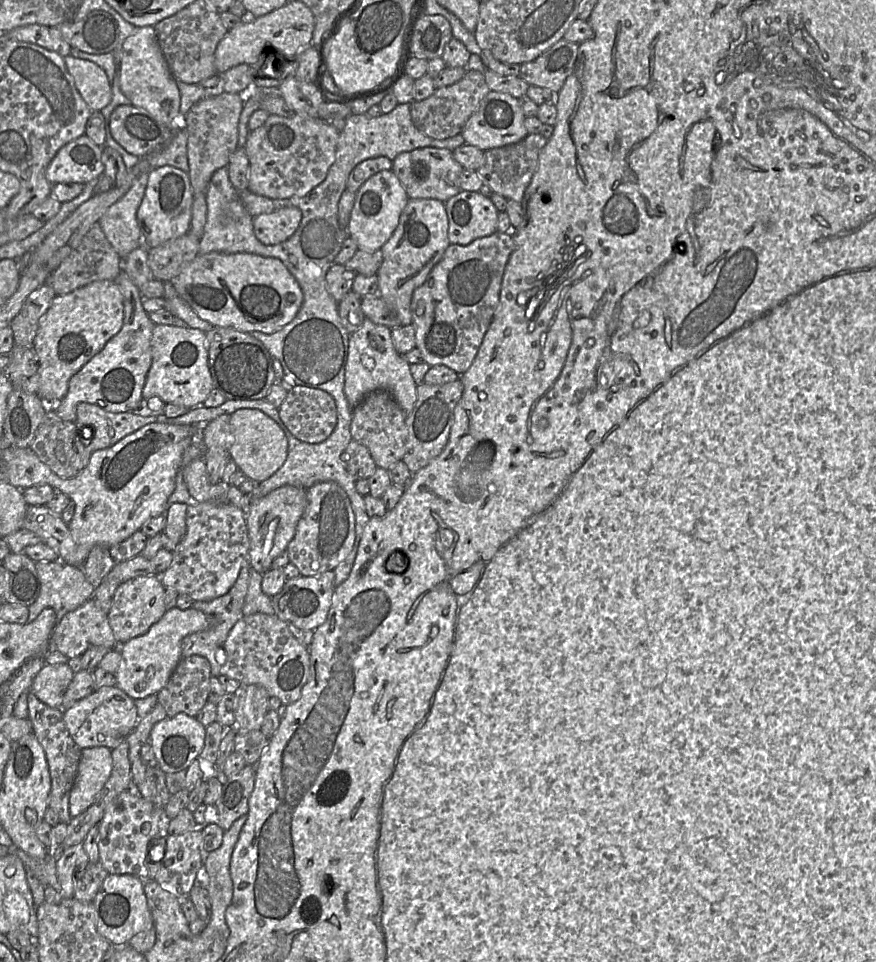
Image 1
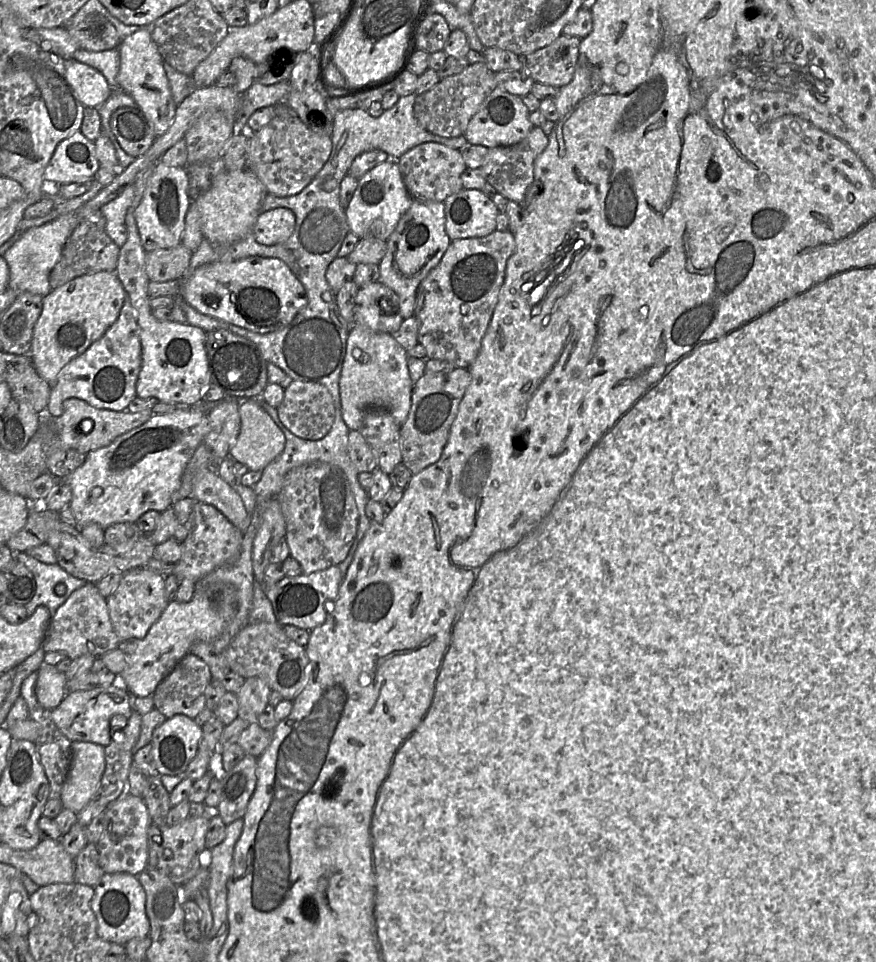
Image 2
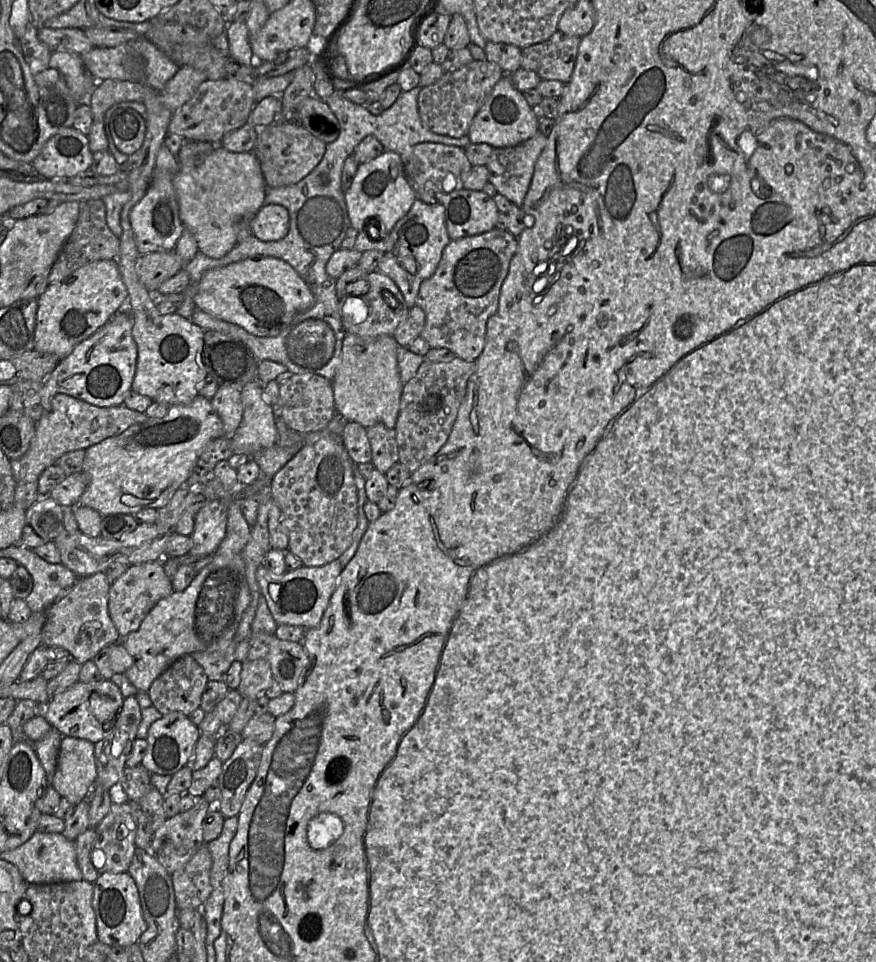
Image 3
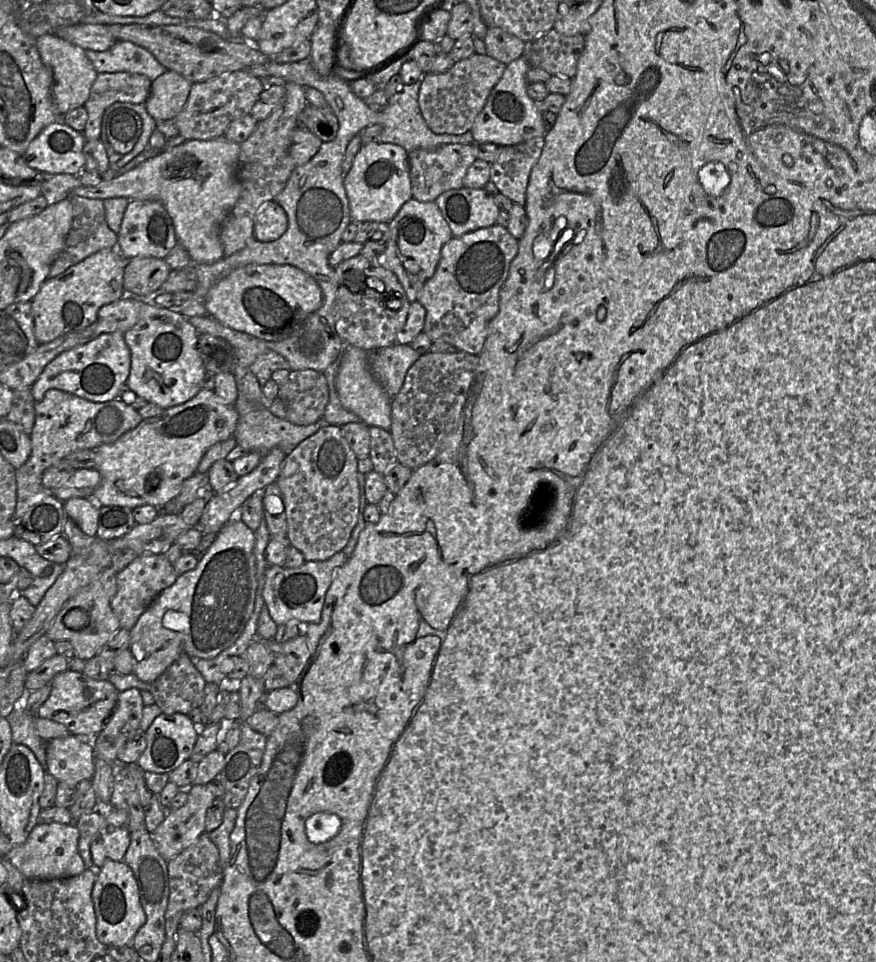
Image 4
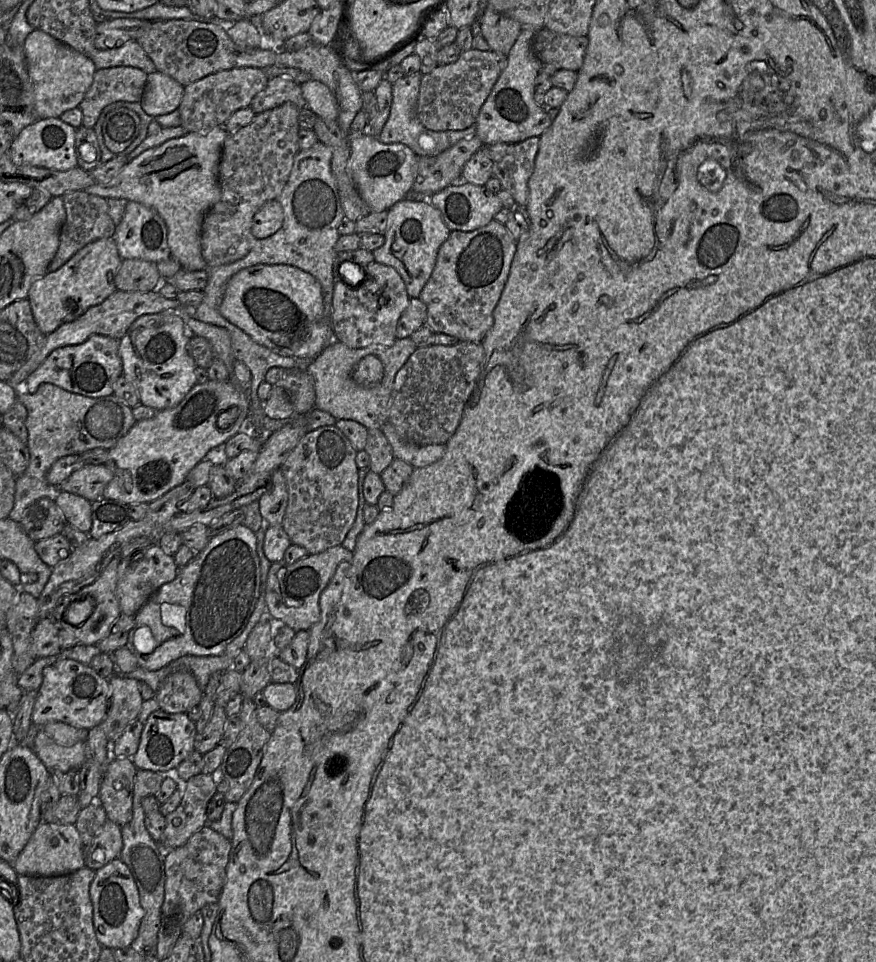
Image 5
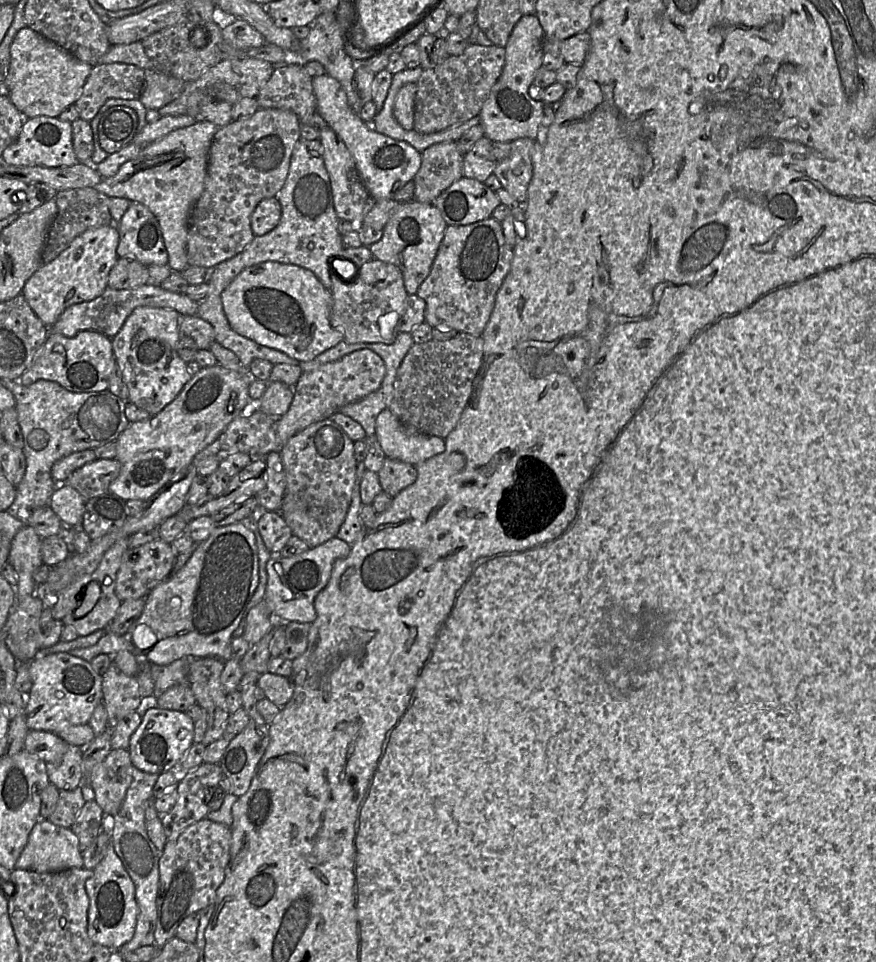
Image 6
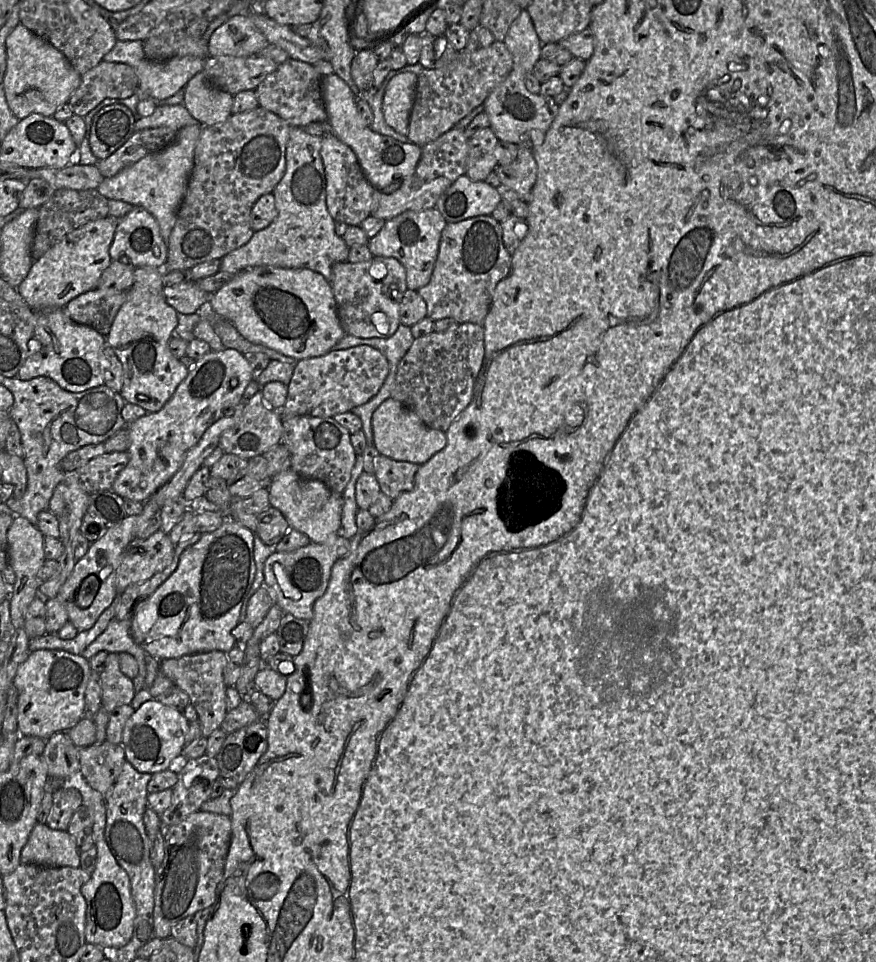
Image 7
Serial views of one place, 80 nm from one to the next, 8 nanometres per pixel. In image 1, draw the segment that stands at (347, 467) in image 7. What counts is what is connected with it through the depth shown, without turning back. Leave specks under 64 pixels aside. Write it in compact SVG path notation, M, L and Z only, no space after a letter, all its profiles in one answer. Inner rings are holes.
M336 482L317 483L306 489L306 497L306 508L286 550L302 576L317 576L334 570L351 552L355 542L355 514L347 493Z

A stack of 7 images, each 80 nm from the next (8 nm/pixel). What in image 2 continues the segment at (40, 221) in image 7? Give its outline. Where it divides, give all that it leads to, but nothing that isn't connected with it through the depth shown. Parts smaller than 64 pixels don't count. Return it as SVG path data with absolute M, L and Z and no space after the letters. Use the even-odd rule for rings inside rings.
M101 210L81 219L63 247L61 257L50 273L50 287L55 289L74 278L97 272L116 272L120 248L106 233L106 220Z

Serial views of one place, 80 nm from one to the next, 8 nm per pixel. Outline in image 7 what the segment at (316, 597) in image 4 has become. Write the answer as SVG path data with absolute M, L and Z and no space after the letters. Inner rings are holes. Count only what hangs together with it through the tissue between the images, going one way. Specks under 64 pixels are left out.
M333 536L323 543L310 543L308 546L299 548L292 552L274 551L265 561L264 585L269 592L273 593L276 604L286 613L306 621L310 621L314 615L314 603L320 598L328 587L334 563L351 551L351 540Z

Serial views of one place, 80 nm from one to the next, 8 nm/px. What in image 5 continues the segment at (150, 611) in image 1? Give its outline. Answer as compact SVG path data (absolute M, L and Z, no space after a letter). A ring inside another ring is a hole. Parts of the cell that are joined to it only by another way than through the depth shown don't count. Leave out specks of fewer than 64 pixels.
M159 545L143 548L129 557L121 559L118 567L116 597L120 610L125 615L136 615L152 595L164 584L173 581L178 574L174 556L167 555Z

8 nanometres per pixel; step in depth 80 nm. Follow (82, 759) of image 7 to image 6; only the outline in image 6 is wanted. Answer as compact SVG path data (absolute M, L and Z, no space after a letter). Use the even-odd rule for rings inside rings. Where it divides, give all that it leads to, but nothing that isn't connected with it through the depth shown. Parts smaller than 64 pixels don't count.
M112 749L90 776L94 798L108 818L116 815L121 808L132 782L132 769L129 751Z

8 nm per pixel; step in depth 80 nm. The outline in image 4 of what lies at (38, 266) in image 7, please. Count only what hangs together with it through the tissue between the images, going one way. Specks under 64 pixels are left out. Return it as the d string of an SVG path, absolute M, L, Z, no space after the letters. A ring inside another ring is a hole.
M117 249L101 250L56 277L48 278L32 298L34 334L39 344L50 342L93 324L101 307L123 297L123 275L126 263Z

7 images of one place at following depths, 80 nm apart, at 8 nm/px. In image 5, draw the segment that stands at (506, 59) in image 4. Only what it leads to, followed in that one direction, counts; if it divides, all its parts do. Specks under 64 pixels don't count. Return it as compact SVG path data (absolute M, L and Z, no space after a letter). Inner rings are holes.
M488 4L482 9L478 23L490 49L508 56L522 29L521 24L496 12Z

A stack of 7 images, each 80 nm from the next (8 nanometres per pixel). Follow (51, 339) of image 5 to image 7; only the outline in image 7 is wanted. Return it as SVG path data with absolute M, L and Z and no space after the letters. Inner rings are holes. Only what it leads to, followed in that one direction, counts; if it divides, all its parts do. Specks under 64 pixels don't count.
M193 280L164 286L162 291L167 304L180 314L195 314L208 300L208 294ZM95 289L75 297L63 309L72 321L89 326L107 337L118 311L126 301L126 296L127 292Z

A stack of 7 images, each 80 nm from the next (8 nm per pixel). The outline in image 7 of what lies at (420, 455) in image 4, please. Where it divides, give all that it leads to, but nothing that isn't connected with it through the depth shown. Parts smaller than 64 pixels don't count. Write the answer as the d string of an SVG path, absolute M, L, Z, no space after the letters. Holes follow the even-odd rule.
M461 323L455 329L443 332L432 331L425 336L415 338L398 363L391 397L414 411L428 427L446 432L471 402L477 378L482 371L484 352L483 324Z

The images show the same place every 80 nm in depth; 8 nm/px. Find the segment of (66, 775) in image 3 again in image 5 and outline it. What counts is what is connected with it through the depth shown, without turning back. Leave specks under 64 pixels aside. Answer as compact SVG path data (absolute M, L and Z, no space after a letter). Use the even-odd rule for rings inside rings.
M42 729L37 730L32 750L49 771L67 772L79 770L86 761L84 742L78 742L72 746L64 746L55 742Z

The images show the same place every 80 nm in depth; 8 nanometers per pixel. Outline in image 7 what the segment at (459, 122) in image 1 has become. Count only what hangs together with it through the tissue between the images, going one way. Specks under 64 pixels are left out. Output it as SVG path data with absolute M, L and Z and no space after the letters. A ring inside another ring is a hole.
M502 41L475 51L459 51L458 58L442 68L423 69L418 75L414 104L406 136L420 147L453 128L473 109L482 105L490 92L510 73L512 55Z

